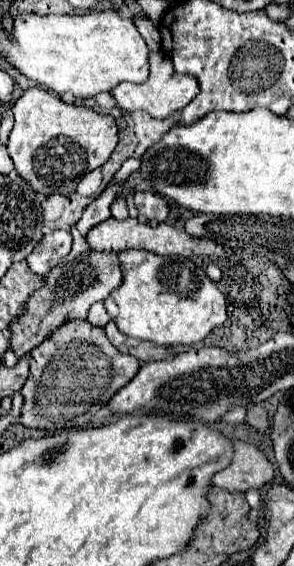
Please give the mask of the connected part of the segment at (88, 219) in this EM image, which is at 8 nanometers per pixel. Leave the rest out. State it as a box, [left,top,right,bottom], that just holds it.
[77,183,123,235]

